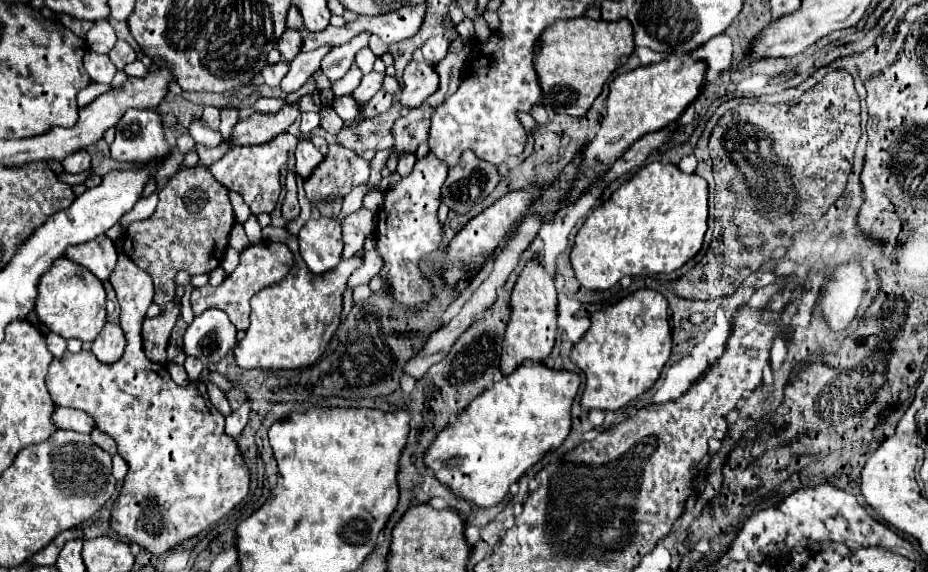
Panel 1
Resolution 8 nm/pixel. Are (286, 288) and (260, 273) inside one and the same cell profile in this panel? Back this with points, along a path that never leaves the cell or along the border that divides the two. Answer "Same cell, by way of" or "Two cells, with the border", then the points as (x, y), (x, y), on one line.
Two cells, with the border (246, 331), (250, 325), (250, 302), (254, 294), (257, 294), (266, 286), (276, 284), (276, 282), (279, 282), (288, 274), (294, 263), (293, 253)

